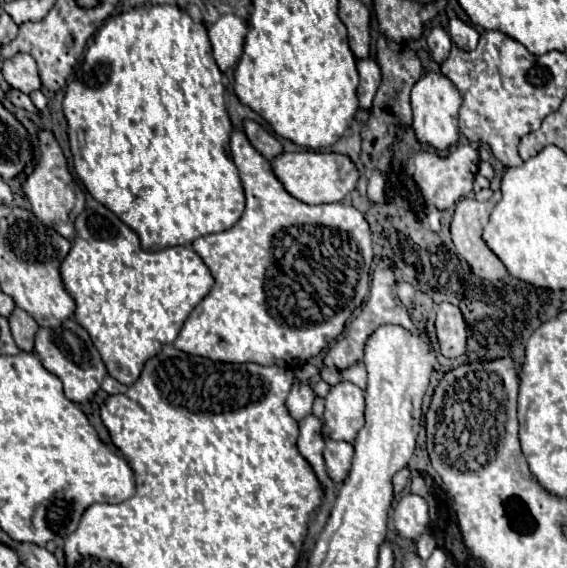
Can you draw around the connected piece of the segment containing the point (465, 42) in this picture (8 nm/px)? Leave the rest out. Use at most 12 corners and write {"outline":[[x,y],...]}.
{"outline":[[452,18],[448,34],[462,50],[474,50],[478,32],[460,18]]}

